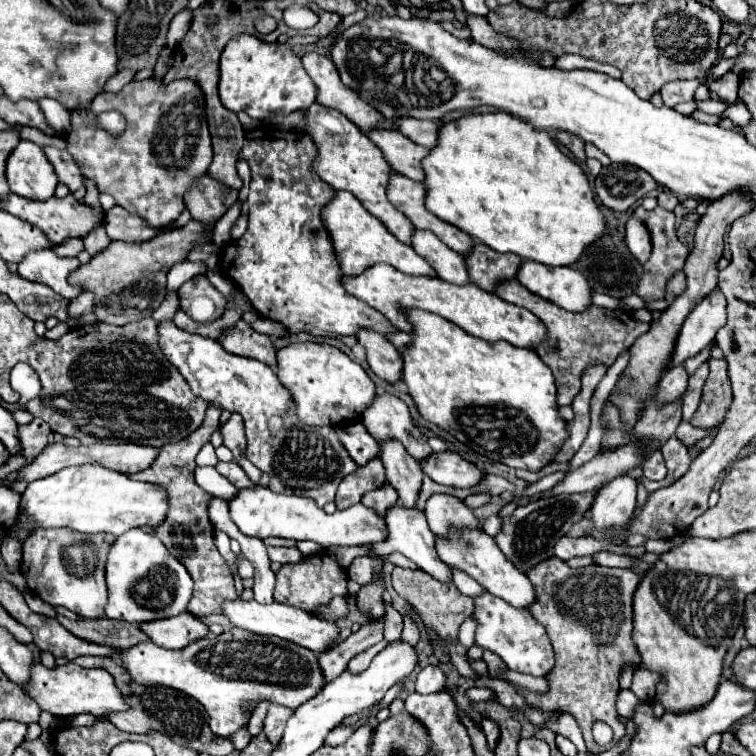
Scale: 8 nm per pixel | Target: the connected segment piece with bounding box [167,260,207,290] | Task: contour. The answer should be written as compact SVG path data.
M181 262L181 264L175 264L171 270L169 270L169 282L167 282L167 290L179 290L179 286L187 280L191 280L193 276L199 276L199 274L205 274L207 272L207 266L203 262Z

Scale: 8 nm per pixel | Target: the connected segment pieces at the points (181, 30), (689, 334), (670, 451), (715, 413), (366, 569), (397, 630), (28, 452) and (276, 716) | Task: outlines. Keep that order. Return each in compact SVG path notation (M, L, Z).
M181 10L181 12L173 18L173 22L171 22L171 26L169 26L167 46L169 46L169 48L175 48L175 46L183 40L183 36L187 34L189 26L191 26L191 10Z
M717 290L709 292L695 306L695 310L687 316L687 320L685 320L681 332L679 332L677 348L675 348L675 354L673 354L673 366L695 356L707 344L711 344L717 330L721 326L725 326L725 322L727 322L725 296Z
M669 438L665 444L663 444L663 456L665 456L665 462L667 462L667 468L669 468L669 474L665 480L659 480L659 482L651 482L647 478L641 478L639 482L647 488L647 492L655 492L659 488L665 488L665 486L671 486L673 482L677 482L685 472L687 472L687 466L691 464L691 456L687 452L687 448L673 438Z
M710 357L708 366L711 372L705 380L699 408L693 414L693 426L697 428L719 426L731 404L731 384L727 376L727 362Z
M355 558L349 566L349 578L361 586L371 584L375 574L379 574L383 570L383 560L371 560L371 558Z
M387 606L387 614L385 614L385 640L387 642L395 642L395 640L399 640L401 638L401 628L403 628L403 618L401 618L401 614L395 610L395 608L391 608L391 606Z
M35 418L31 424L19 426L19 438L25 458L35 458L45 450L45 446L49 444L49 432L51 428L47 426L47 422L39 418Z
M271 704L267 710L267 718L263 722L263 734L267 736L267 740L277 746L279 738L283 736L283 726L289 720L289 716L293 714L293 710L285 710L283 706L275 706Z

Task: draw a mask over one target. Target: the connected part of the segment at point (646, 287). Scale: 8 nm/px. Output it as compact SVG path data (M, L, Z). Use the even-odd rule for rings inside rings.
M637 208L633 212L633 216L645 220L645 224L649 226L649 232L651 232L651 244L653 244L653 252L651 252L651 258L645 262L645 274L643 278L639 280L639 286L637 286L637 296L641 296L643 300L651 302L651 300L659 300L659 298L665 298L665 284L667 280L671 278L671 274L679 268L683 268L685 264L685 258L689 254L689 248L683 246L677 236L675 236L675 214L673 212L667 212L663 208L655 208L651 212L647 212L645 208Z

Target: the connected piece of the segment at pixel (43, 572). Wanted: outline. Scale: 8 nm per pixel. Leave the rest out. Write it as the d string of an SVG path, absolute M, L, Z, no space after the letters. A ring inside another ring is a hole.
M35 528L23 540L21 574L33 594L51 606L65 606L81 618L101 618L107 602L105 558L115 536L83 534L59 528Z

